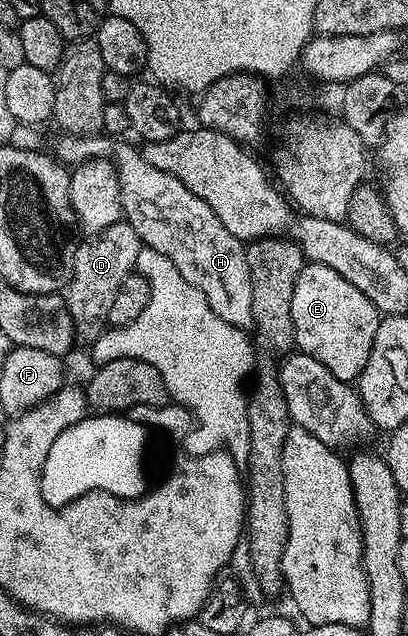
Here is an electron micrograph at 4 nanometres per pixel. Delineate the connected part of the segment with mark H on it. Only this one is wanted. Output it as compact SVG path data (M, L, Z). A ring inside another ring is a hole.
M63 133L60 136L53 150L54 158L60 163L78 165L88 159L110 159L115 164L125 222L133 225L140 244L169 257L169 261L181 269L181 277L203 294L205 301L209 301L209 309L213 309L221 321L229 321L229 325L250 332L255 326L253 285L244 240L233 237L233 233L221 225L217 213L213 213L197 193L185 189L177 177L161 169L153 169L138 146L135 148L131 143L123 143L127 141L116 141L102 133Z

